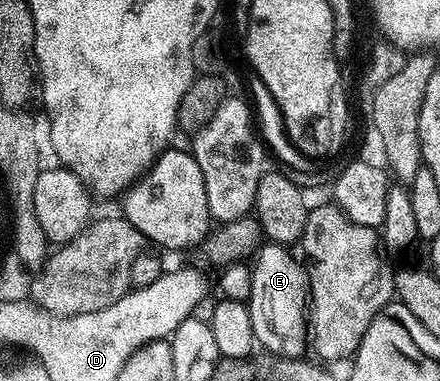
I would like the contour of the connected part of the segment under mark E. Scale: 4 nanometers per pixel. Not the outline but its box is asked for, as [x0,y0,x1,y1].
[247,244,309,358]

